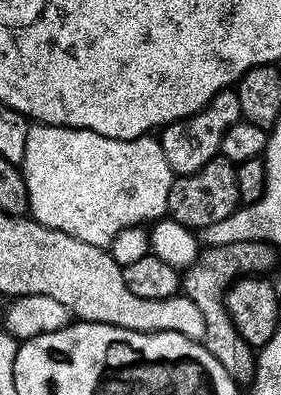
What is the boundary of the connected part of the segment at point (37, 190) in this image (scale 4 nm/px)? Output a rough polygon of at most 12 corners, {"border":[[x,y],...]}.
{"border":[[30,127],[34,221],[103,248],[161,219],[157,137]]}

